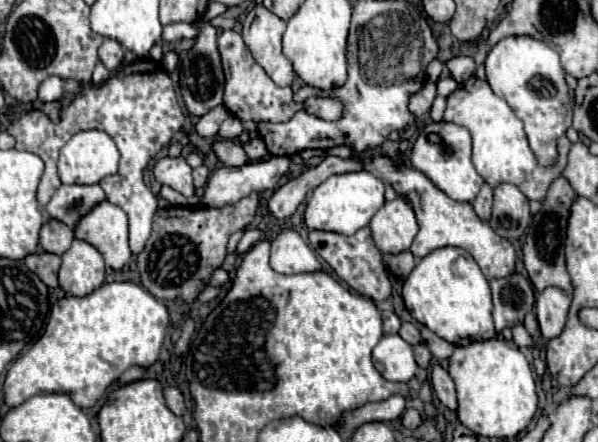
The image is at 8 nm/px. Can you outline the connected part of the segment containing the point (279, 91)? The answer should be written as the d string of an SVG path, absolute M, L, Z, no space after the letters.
M224 31L218 37L218 49L222 55L222 67L224 67L224 107L230 111L232 117L246 121L272 121L272 123L284 123L290 121L292 115L300 109L292 99L290 87L278 87L266 71L256 65L256 61L250 55L250 49L242 41L242 35L236 31Z

